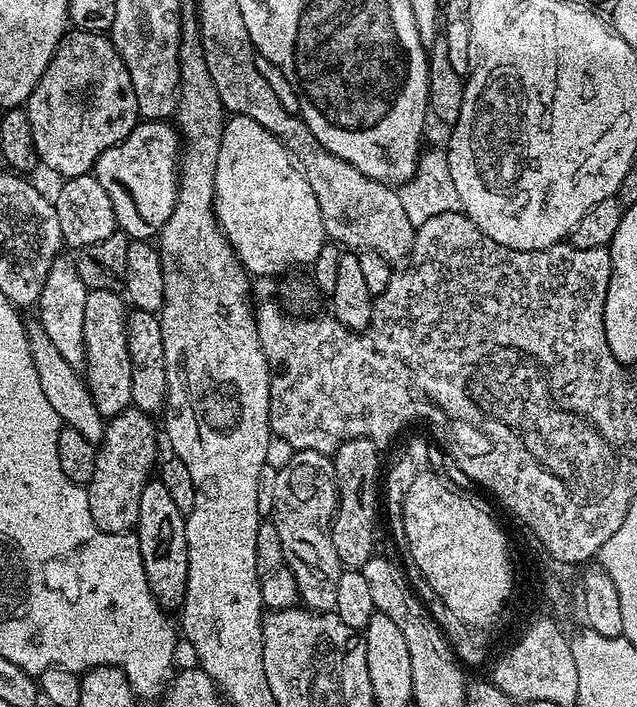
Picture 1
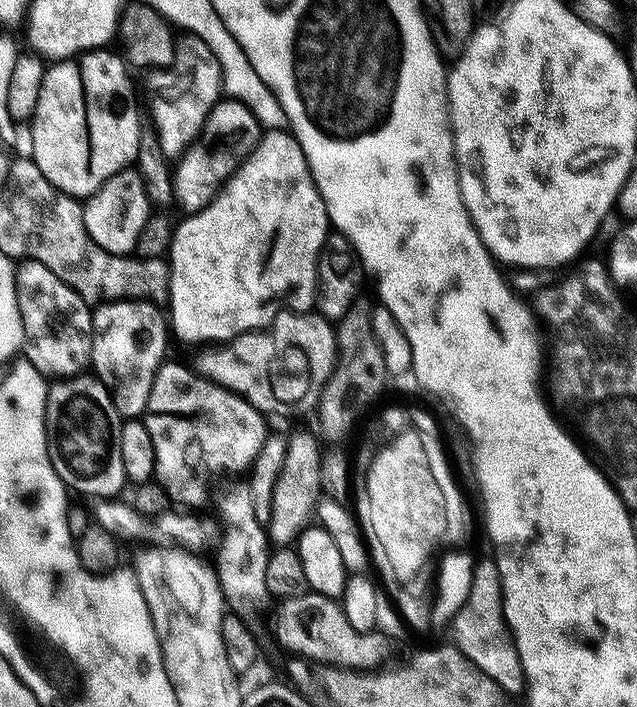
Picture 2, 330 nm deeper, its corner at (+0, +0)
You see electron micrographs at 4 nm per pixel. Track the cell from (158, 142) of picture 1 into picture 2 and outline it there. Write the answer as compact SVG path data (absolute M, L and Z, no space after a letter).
M231 98L221 99L212 108L212 113L204 119L202 142L188 145L180 153L171 173L172 192L176 200L185 209L185 213L198 212L207 206L216 193L223 188L229 176L240 166L240 161L246 159L252 148L260 141L262 129L254 114L242 102Z

